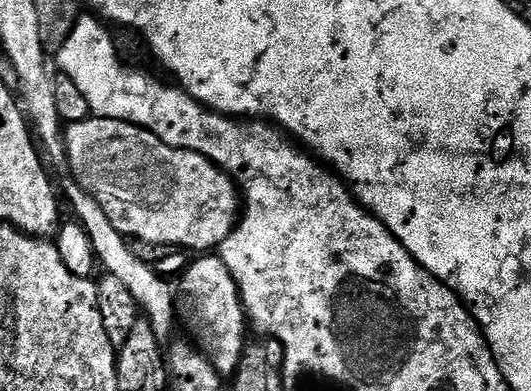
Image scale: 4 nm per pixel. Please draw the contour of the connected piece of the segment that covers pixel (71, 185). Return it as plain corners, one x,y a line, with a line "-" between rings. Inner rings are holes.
68,179
64,185
64,191
70,198
71,205
74,206
73,218
82,224
92,241
94,258
100,264
101,270
105,274
124,281
128,293
132,293
141,312
145,318
149,319
152,329
159,337
166,337
166,334
174,327
174,319
176,321
175,284
169,278
159,275
153,267
149,267
144,261
140,261
137,250
128,242
127,236
120,234
116,225
112,225
112,221
108,221
108,213
104,213
100,204
81,187
77,180

